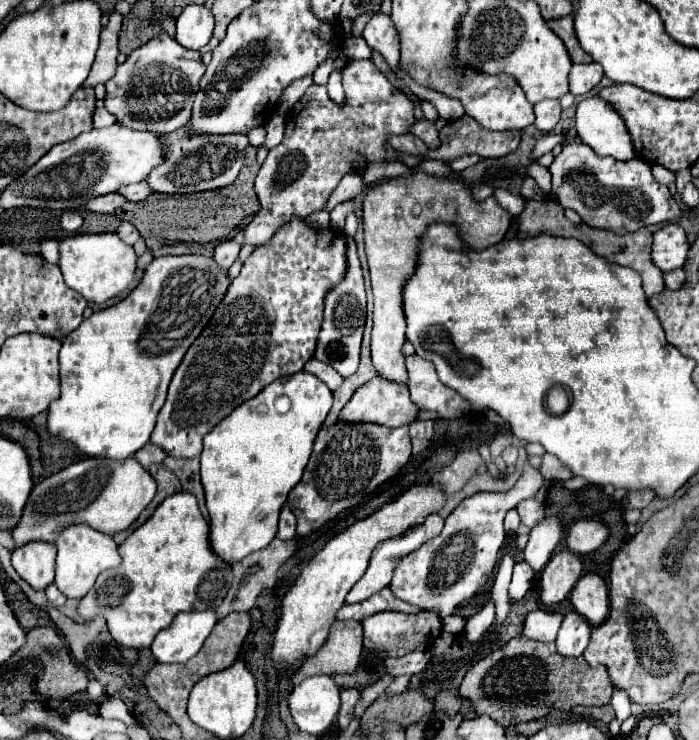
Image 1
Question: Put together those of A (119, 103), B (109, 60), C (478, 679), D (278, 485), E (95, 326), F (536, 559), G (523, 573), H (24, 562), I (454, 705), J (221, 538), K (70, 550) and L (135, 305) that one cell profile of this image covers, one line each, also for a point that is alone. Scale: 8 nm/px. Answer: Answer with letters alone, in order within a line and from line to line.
A
B
C
D J
E L
F
G
H
I
K

